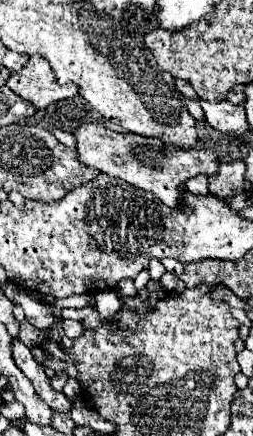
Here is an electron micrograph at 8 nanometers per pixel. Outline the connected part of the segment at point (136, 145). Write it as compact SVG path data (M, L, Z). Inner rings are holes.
M99 123L79 125L75 129L75 139L77 139L75 153L77 153L79 163L87 163L87 167L95 167L97 171L101 171L105 175L113 175L135 187L151 191L167 207L179 207L179 189L177 187L185 187L187 179L191 179L199 173L205 173L205 175L217 173L219 161L213 151L201 149L195 153L193 149L171 147L169 143L163 143L161 139L155 139L155 137L113 131Z

